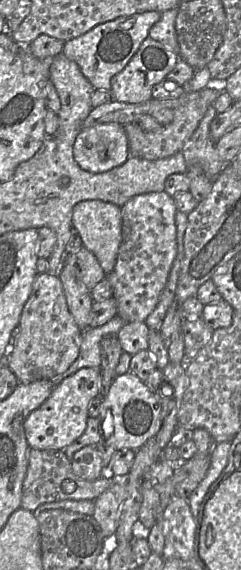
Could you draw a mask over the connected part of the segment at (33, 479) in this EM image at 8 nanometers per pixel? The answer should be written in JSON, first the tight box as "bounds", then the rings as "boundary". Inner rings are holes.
{"bounds":[20,448,117,511],"boundary":[[[31,448],[28,455],[28,467],[22,486],[20,508],[34,511],[48,502],[60,500],[95,500],[117,481],[108,472],[97,480],[83,480],[72,470],[71,460],[64,450],[39,450]]]}

